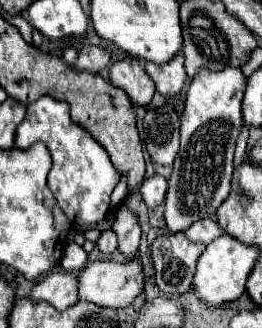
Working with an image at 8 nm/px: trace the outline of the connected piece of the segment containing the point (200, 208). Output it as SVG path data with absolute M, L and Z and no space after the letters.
M224 68L220 72L202 70L186 92L182 126L180 126L180 152L174 160L174 170L168 180L164 202L164 222L170 234L186 232L190 224L212 218L218 206L230 194L232 158L236 138L242 126L242 96L246 78L240 68Z

